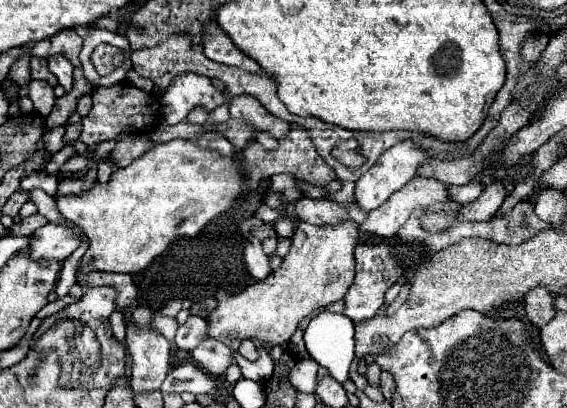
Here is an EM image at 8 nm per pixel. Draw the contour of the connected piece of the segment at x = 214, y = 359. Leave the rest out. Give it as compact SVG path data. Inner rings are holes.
M207 337L193 349L193 363L203 367L211 375L223 375L225 369L233 363L233 351L219 339Z

